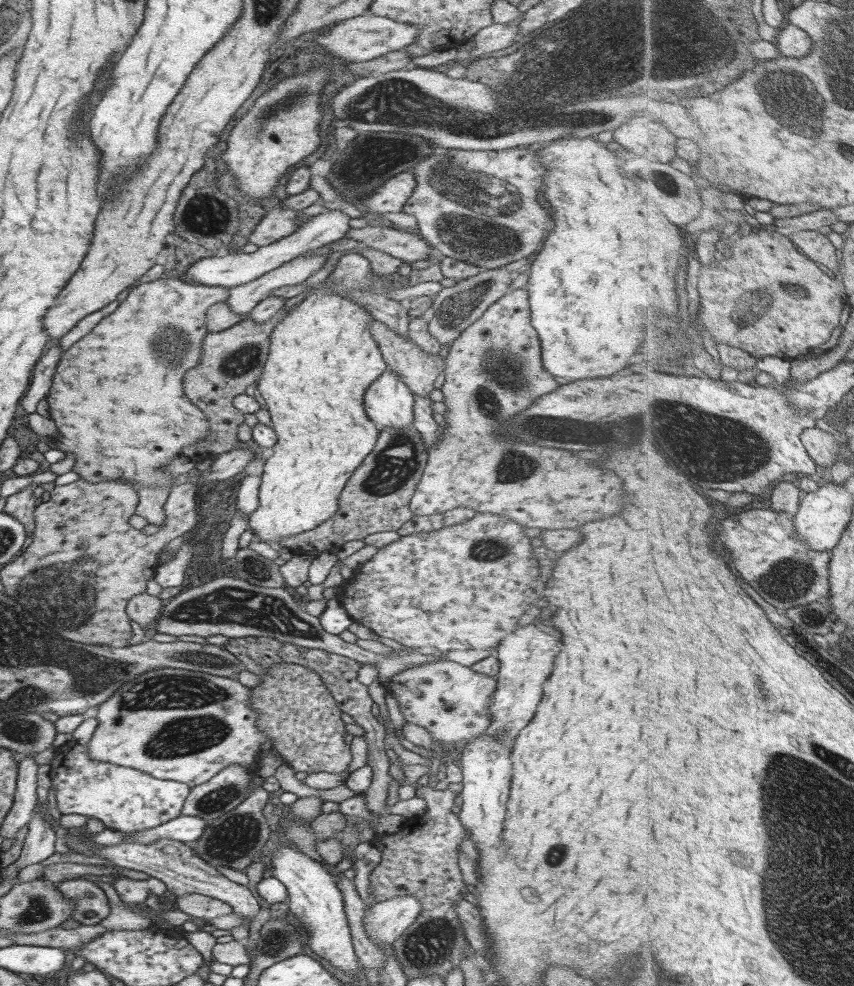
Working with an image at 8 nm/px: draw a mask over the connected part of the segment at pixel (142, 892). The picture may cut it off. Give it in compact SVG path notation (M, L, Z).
M127 877L114 879L111 887L117 897L124 902L143 902L148 894L159 897L165 891L163 882L153 877L148 877L147 880L129 880Z

